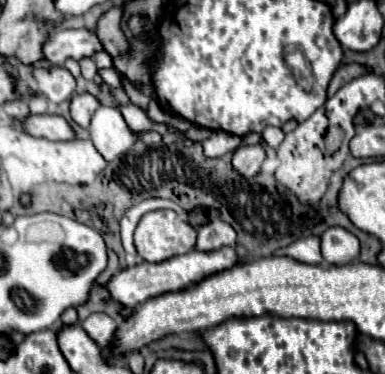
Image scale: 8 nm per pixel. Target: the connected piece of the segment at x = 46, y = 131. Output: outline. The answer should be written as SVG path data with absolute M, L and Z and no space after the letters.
M31 115L29 123L21 129L33 137L43 137L49 141L73 141L77 139L71 123L61 115Z

